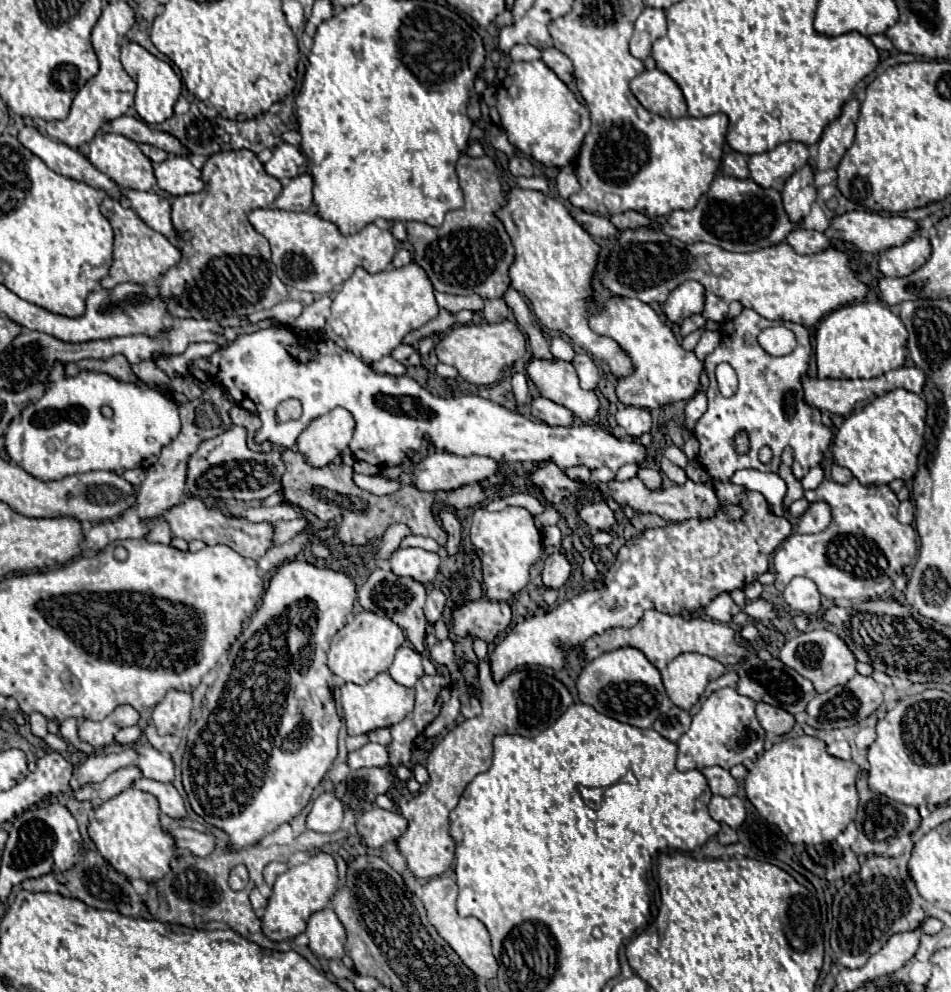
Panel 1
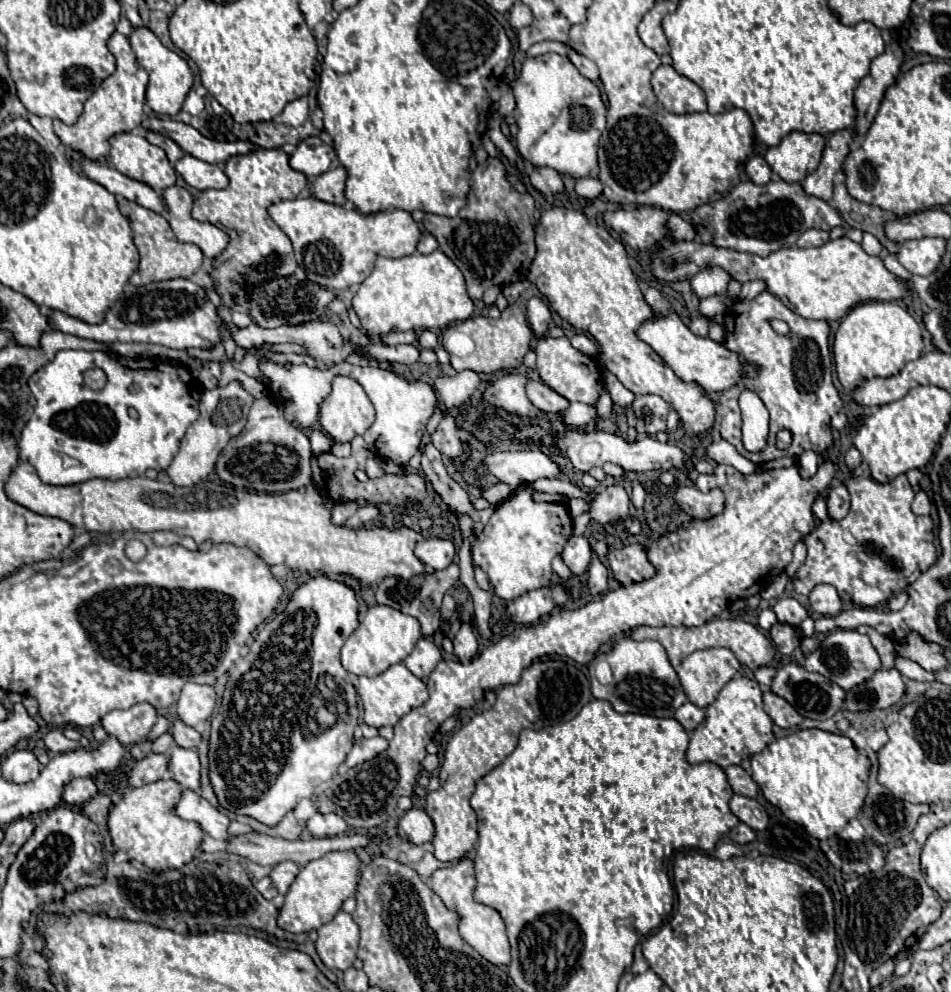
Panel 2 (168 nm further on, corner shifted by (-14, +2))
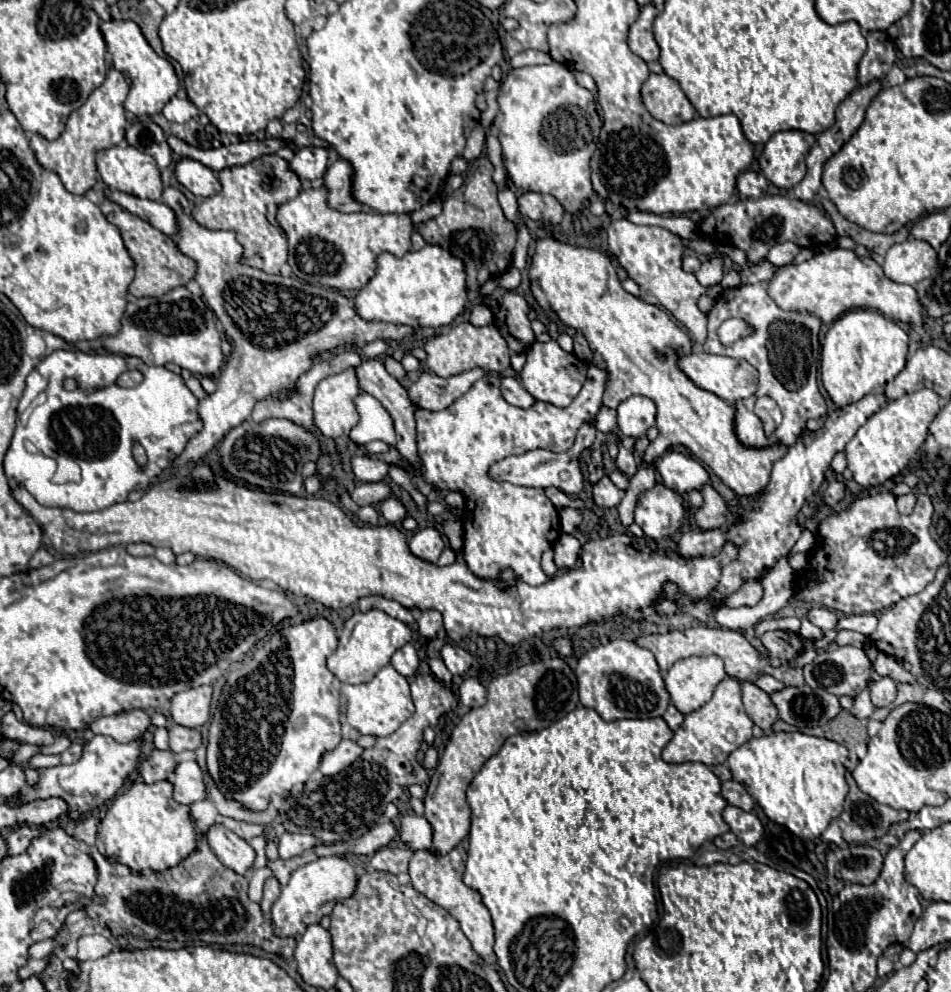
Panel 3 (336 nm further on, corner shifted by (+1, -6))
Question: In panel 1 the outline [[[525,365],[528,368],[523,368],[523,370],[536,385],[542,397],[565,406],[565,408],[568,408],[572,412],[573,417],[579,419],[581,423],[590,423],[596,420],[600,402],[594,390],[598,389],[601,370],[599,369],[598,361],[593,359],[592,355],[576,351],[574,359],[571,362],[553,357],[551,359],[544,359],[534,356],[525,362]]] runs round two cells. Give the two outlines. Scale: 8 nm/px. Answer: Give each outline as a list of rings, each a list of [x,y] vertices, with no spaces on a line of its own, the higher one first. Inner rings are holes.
[[[576,351],[574,359],[571,360],[578,375],[580,387],[584,390],[598,389],[598,382],[601,378],[601,370],[598,361],[592,355],[582,351]]]
[[[532,357],[529,361],[525,362],[528,368],[523,368],[527,373],[528,378],[536,385],[540,394],[556,404],[561,404],[572,412],[573,417],[579,419],[581,423],[594,422],[597,418],[597,412],[600,407],[597,394],[593,390],[584,390],[580,387],[578,375],[571,362],[559,360],[559,358],[537,358]]]

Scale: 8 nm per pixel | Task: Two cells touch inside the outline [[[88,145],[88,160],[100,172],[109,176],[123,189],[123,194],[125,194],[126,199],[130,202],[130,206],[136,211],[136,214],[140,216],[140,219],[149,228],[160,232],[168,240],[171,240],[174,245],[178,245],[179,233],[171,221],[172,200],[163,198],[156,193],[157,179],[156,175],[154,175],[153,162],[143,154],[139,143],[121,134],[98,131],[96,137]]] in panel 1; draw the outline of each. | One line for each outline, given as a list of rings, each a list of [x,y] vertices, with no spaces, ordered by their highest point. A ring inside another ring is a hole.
[[[98,131],[91,140],[87,158],[100,172],[109,176],[120,188],[139,191],[153,191],[157,188],[153,162],[147,158],[139,147],[139,143],[117,133]]]
[[[123,189],[123,194],[136,214],[149,228],[166,236],[174,245],[179,244],[178,230],[174,228],[171,221],[172,200],[159,196],[156,190]]]

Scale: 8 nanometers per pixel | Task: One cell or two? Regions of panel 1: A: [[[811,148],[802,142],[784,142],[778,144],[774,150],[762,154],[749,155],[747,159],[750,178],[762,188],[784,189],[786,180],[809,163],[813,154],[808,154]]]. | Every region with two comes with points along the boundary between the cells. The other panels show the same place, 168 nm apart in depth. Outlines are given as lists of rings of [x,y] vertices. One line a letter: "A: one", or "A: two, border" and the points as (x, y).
A: one

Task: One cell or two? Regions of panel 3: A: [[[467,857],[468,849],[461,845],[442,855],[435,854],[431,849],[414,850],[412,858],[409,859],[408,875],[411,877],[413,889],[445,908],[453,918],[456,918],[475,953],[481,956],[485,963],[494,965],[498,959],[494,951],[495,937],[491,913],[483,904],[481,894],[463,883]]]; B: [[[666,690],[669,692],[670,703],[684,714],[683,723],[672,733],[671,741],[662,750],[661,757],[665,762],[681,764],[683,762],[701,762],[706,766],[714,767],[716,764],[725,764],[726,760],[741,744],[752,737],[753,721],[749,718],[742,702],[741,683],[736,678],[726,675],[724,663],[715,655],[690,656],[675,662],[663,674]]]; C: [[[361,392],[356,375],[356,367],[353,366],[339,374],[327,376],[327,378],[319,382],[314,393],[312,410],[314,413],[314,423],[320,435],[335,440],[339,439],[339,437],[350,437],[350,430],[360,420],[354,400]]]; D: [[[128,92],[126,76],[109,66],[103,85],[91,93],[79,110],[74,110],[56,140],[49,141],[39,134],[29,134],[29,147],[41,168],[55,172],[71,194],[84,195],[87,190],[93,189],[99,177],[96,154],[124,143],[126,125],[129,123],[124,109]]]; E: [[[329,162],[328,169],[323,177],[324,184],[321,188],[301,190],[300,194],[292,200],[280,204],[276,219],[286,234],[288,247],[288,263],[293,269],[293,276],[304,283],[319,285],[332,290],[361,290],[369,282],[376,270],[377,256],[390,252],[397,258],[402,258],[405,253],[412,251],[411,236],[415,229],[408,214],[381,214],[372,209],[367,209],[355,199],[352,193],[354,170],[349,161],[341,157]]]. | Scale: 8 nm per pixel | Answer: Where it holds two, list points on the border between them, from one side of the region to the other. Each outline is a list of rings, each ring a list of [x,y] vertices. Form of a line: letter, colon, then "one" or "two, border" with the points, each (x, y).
A: one
B: two, border (725, 674), (714, 687), (711, 697), (697, 709), (684, 715)
C: one
D: one
E: two, border (323, 186), (326, 200), (333, 208), (344, 212), (367, 209)

